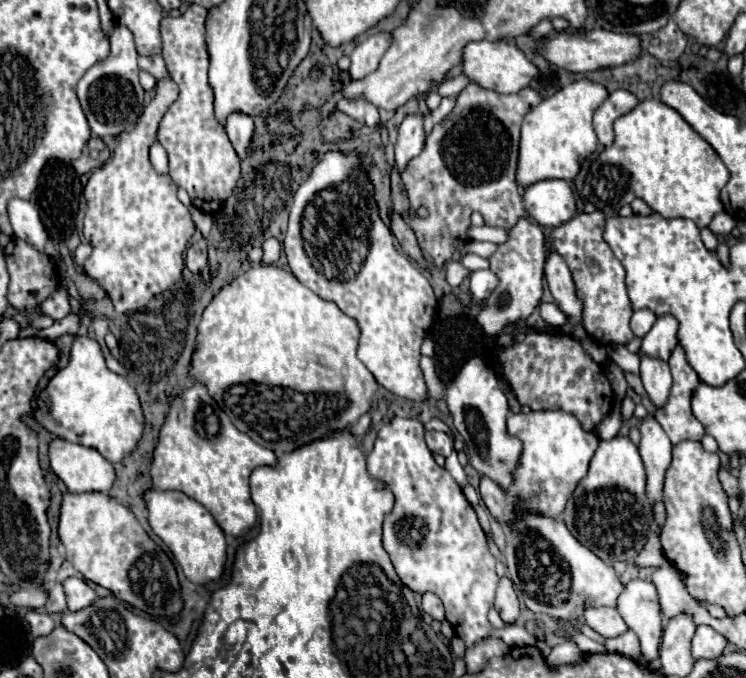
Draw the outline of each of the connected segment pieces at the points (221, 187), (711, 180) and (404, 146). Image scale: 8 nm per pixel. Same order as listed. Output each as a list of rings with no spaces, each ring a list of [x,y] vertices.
[[[192,4],[182,16],[166,16],[160,22],[162,58],[172,80],[180,88],[180,96],[160,122],[158,142],[168,152],[170,178],[174,184],[188,192],[198,210],[214,214],[236,188],[240,178],[240,158],[236,156],[224,126],[216,120],[212,108],[212,86],[208,84],[208,44],[204,44],[206,14],[206,8]]]
[[[642,100],[634,110],[614,122],[614,144],[592,162],[582,186],[582,198],[606,214],[616,214],[620,206],[642,198],[664,218],[690,218],[704,228],[714,214],[722,212],[720,190],[728,182],[728,168],[716,150],[694,132],[694,128],[660,100]]]
[[[412,114],[408,116],[398,130],[398,142],[396,142],[396,168],[402,174],[408,166],[408,160],[418,156],[424,146],[424,128],[422,128],[422,116]]]

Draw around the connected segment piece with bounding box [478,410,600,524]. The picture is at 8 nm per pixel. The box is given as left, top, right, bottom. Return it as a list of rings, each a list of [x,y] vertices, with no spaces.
[[[564,410],[510,414],[508,432],[524,442],[520,466],[514,472],[514,484],[508,492],[502,492],[490,478],[480,480],[478,492],[484,504],[500,524],[514,518],[514,500],[520,500],[526,510],[540,510],[552,518],[558,518],[576,484],[588,472],[588,464],[600,442],[598,436],[594,432],[586,432],[576,416]]]

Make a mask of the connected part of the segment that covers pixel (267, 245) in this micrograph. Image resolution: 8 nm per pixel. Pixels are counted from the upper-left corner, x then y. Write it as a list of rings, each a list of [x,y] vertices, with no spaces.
[[[271,237],[266,239],[262,248],[264,248],[264,258],[262,258],[262,262],[264,262],[264,264],[272,264],[272,262],[278,260],[282,245],[278,239]]]

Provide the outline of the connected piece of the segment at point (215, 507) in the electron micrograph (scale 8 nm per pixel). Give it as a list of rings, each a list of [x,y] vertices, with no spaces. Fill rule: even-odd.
[[[194,384],[172,400],[164,428],[160,428],[158,444],[154,448],[150,476],[156,490],[180,490],[192,500],[200,502],[230,536],[242,536],[256,522],[256,506],[250,498],[248,478],[258,466],[274,466],[272,450],[256,444],[244,432],[236,430],[232,420],[208,396],[202,384]],[[204,422],[218,422],[216,434],[208,438]]]

